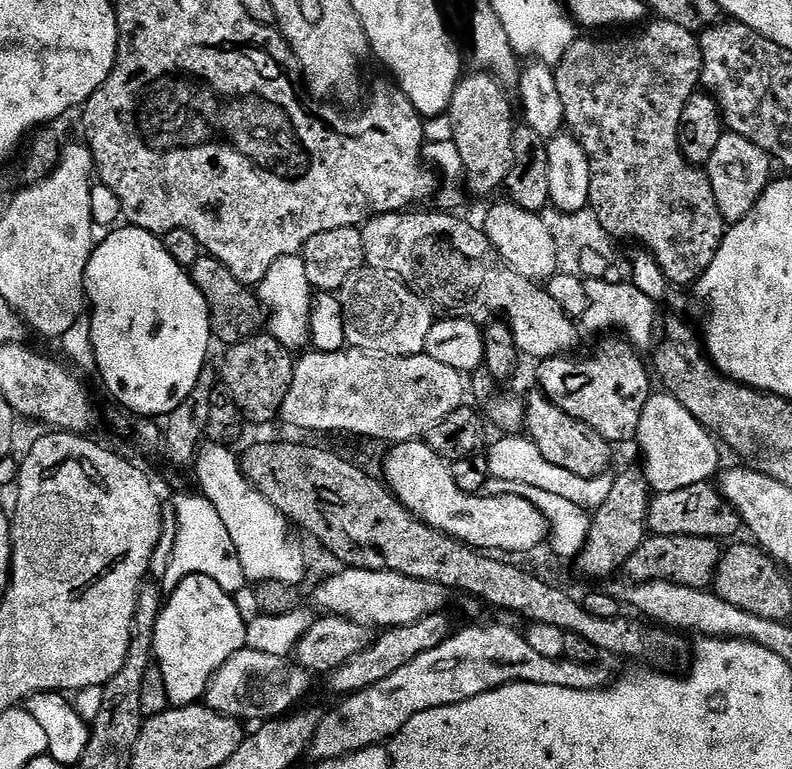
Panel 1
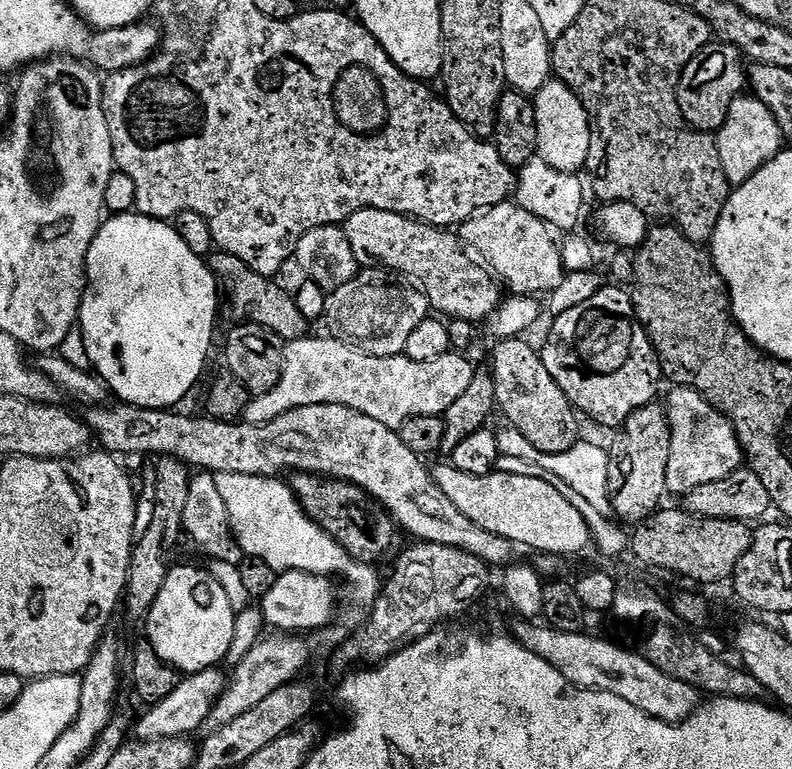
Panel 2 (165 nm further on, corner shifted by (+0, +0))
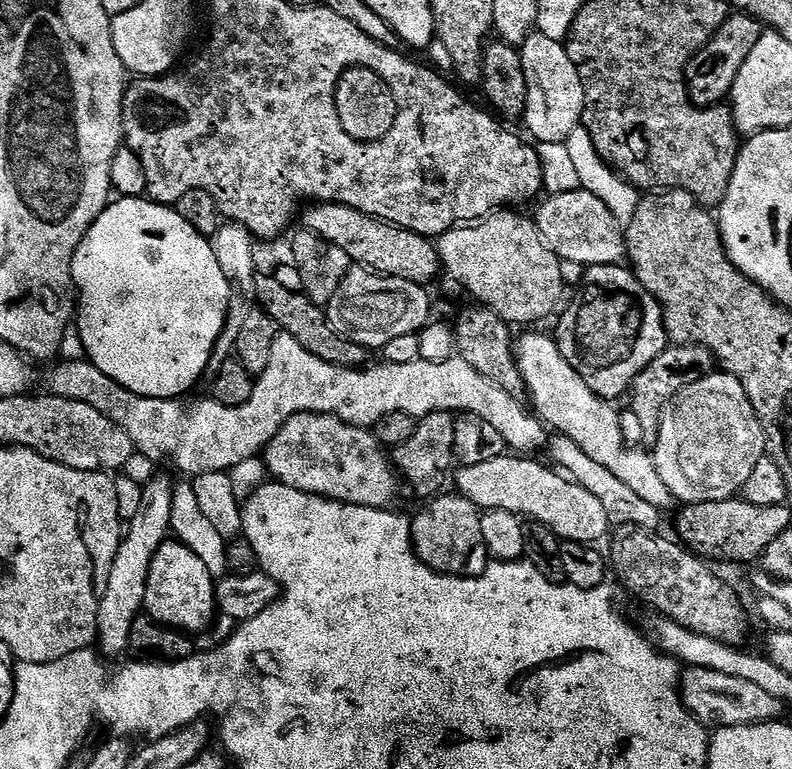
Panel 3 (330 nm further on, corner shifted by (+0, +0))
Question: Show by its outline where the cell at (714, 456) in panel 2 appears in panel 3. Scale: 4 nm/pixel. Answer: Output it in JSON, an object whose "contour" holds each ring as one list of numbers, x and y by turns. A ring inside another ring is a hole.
{"contour":[[712,370,696,379,687,388,677,392,667,404,664,405,660,417,660,429,654,437,656,452,651,453,653,464,656,466,658,478,670,490,670,494,677,501,684,504,697,504,698,502,718,502,719,500,733,499,737,494,743,493,746,482,761,467,766,456,766,441,764,427,758,422,758,414,736,376,723,370]]}

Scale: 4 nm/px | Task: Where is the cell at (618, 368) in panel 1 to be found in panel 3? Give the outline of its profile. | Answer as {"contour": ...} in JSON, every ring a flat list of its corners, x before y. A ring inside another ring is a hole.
{"contour":[[623,263,587,265,584,269,583,290,584,296,577,295,571,306,559,317,560,325,557,326,556,332,554,331,554,339,562,358,566,358,570,366,574,366,580,380,586,382,588,389,595,396,616,402,616,399,631,384,635,385,638,377,647,373,670,347,668,332,664,329,664,311,661,310,660,303,646,290,646,286,638,282,631,267]]}

